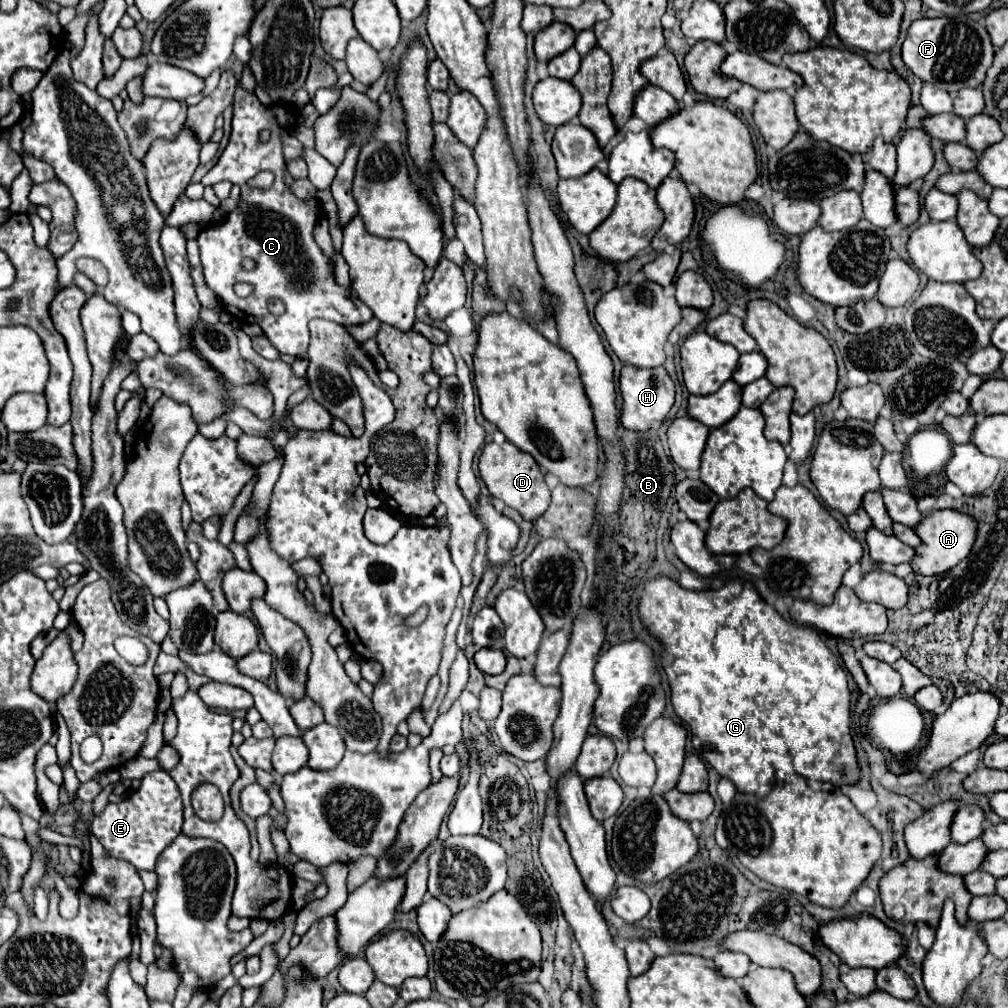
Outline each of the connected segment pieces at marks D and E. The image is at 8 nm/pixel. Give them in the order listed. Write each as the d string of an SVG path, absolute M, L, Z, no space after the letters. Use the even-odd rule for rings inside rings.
M495 442L487 444L483 448L481 460L479 460L479 474L485 480L485 486L491 492L491 496L495 496L495 498L503 500L507 506L515 508L525 520L537 520L549 508L551 492L545 484L543 470L533 460L531 454L521 452L511 442L505 442L503 446L497 446Z
M159 770L143 778L139 790L127 796L123 802L107 804L103 814L95 816L91 822L91 832L107 848L107 852L117 860L131 862L137 870L155 870L155 862L179 834L183 824L183 804L181 794L169 776L169 772Z

